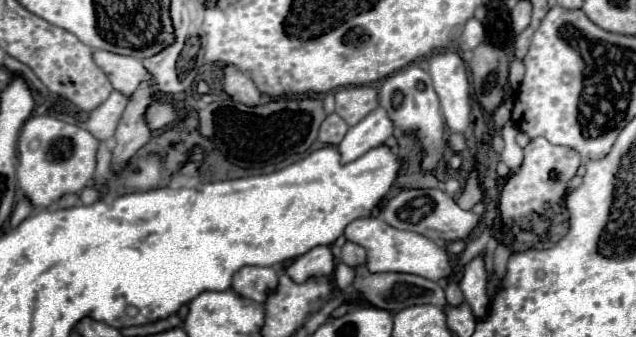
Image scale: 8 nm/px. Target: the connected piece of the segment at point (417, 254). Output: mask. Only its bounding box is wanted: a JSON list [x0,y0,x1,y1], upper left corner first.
[343,217,455,281]

